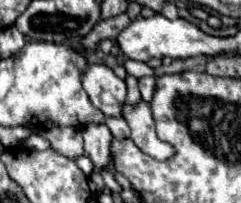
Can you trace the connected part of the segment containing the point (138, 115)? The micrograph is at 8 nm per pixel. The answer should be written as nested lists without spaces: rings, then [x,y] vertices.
[[[140,101],[136,105],[130,105],[130,103],[124,103],[122,107],[122,117],[126,119],[130,131],[132,131],[132,141],[136,143],[136,147],[140,151],[144,151],[146,155],[154,157],[154,159],[168,159],[172,157],[174,149],[160,141],[156,137],[156,131],[154,131],[154,119],[152,119],[152,109],[148,103]]]

